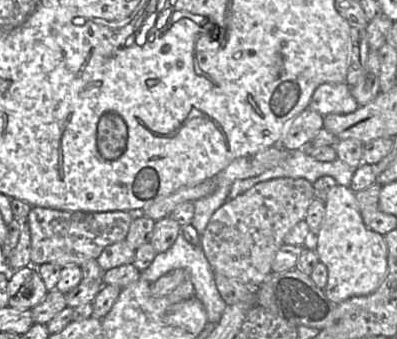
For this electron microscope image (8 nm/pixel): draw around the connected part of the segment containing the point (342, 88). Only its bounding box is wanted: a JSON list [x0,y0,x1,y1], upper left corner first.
[309,83,359,116]

